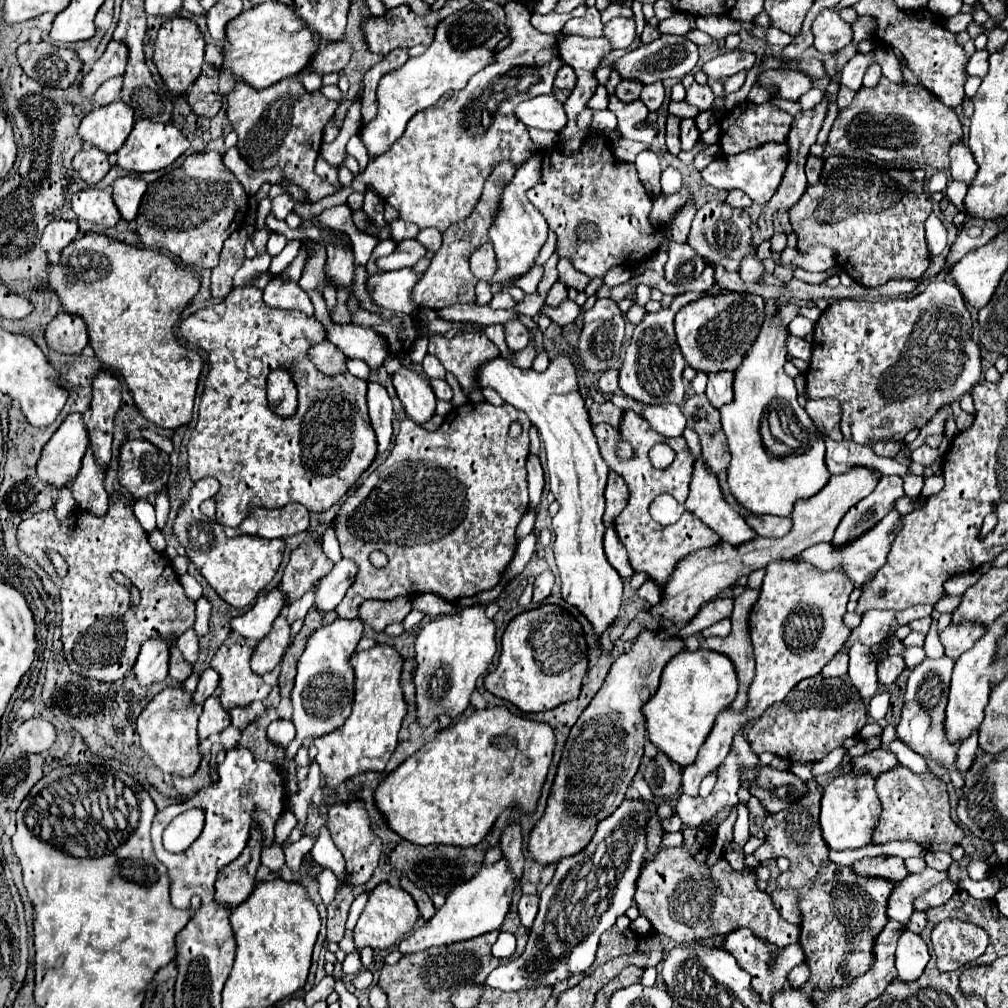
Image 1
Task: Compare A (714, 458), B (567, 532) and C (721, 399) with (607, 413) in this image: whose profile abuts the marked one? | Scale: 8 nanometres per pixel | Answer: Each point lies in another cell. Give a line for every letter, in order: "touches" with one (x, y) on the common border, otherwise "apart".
A: apart
B: touches (589, 418)
C: apart

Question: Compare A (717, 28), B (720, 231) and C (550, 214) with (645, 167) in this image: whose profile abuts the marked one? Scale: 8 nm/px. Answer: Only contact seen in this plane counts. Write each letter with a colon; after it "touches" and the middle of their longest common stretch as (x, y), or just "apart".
A: apart
B: apart
C: touches (642, 182)

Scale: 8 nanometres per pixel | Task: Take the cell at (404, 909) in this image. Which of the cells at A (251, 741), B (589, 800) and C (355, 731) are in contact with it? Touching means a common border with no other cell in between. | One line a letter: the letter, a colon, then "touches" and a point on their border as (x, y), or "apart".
A: apart
B: apart
C: apart

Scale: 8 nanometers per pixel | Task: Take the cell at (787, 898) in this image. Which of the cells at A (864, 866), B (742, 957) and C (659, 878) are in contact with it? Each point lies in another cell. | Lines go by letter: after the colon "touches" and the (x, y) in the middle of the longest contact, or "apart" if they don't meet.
A: apart
B: apart
C: touches (780, 913)

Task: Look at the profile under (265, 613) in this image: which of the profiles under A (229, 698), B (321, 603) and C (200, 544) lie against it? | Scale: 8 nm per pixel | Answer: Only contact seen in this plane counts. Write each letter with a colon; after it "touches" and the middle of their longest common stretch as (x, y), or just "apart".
A: touches (243, 636)
B: apart
C: touches (257, 597)

